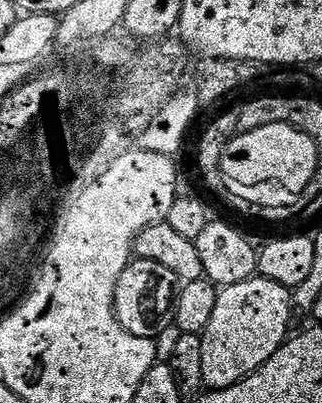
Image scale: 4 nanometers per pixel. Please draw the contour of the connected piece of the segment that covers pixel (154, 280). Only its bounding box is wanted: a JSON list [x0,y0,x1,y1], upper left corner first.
[115,258,180,340]

